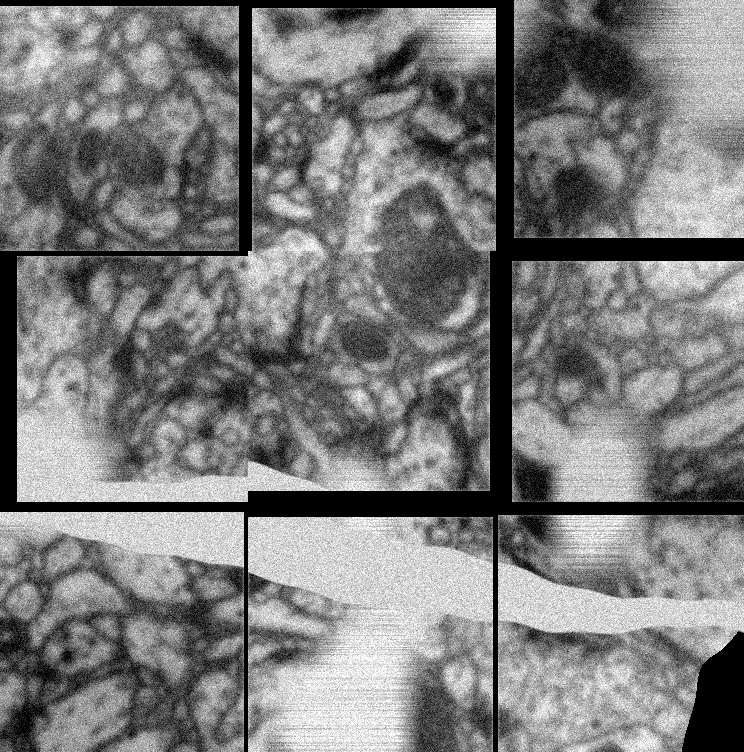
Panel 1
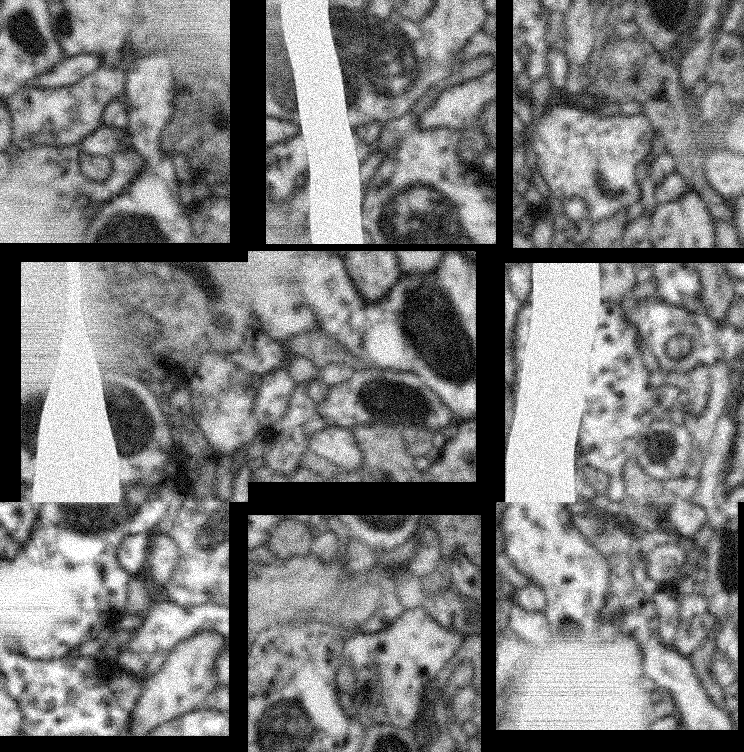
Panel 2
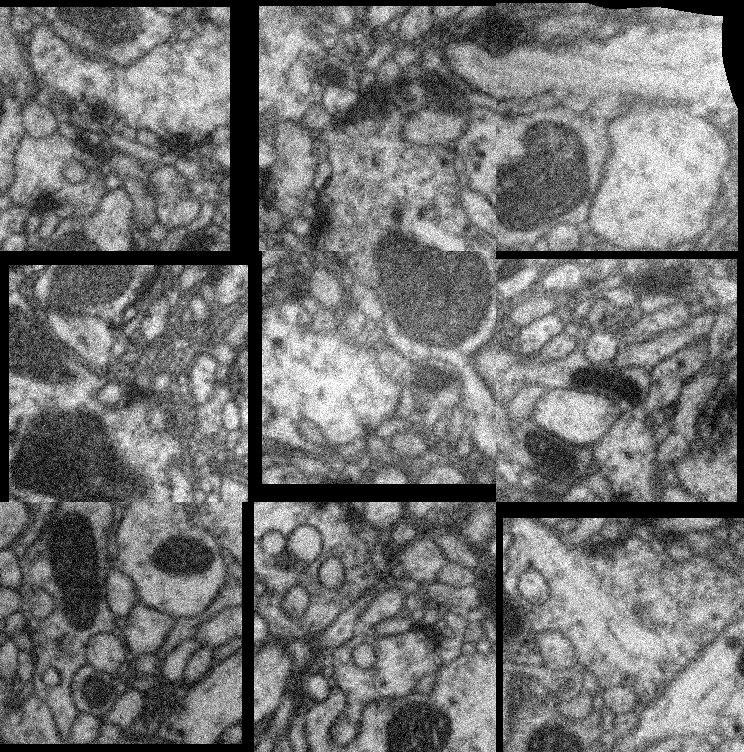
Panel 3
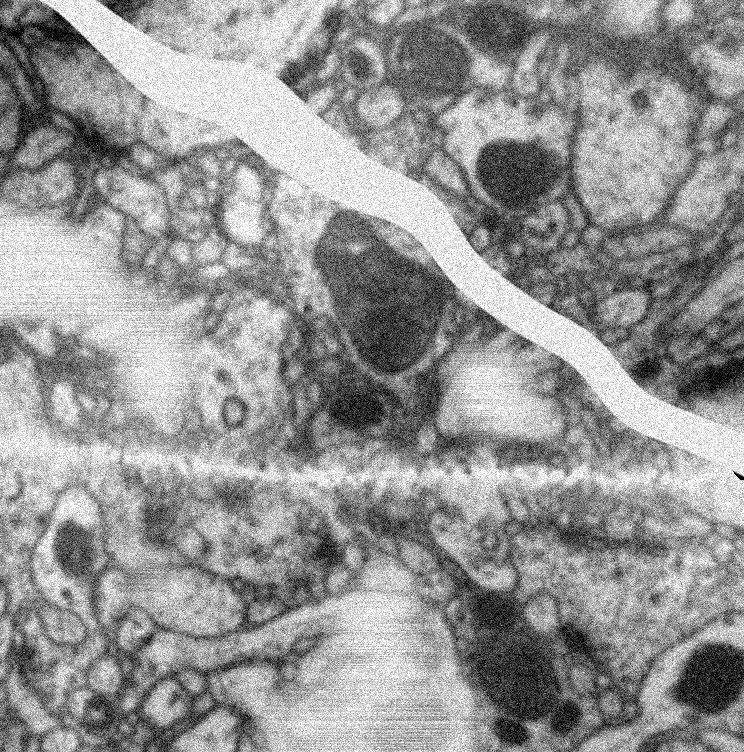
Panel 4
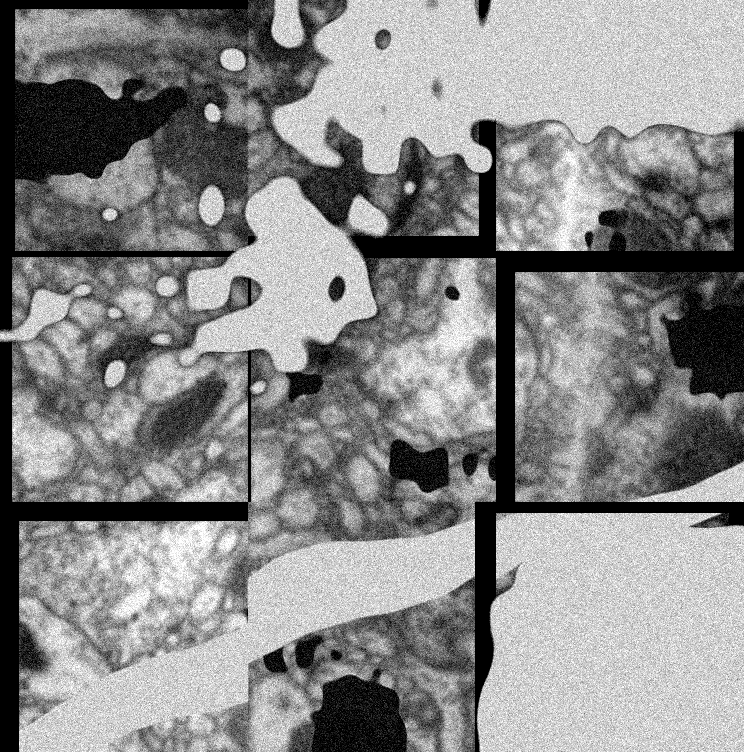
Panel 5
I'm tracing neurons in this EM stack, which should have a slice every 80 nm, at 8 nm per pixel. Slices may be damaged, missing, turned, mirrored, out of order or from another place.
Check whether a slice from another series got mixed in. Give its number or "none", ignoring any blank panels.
2

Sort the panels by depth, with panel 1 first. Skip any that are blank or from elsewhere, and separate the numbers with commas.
1, 4, 5, 3

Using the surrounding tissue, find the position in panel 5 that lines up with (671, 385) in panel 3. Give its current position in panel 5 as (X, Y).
(71, 358)

